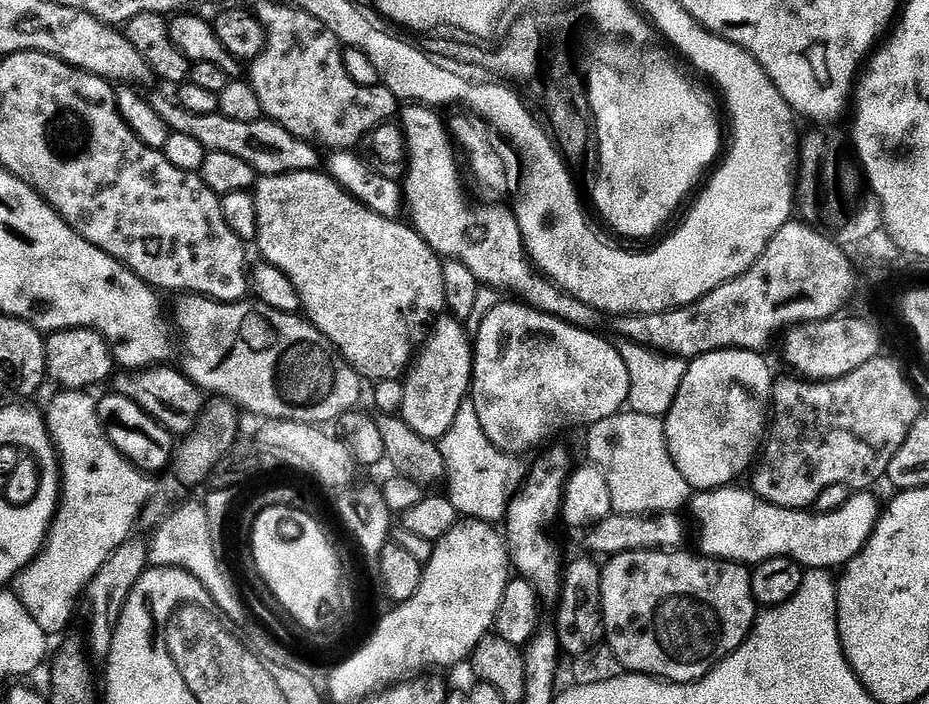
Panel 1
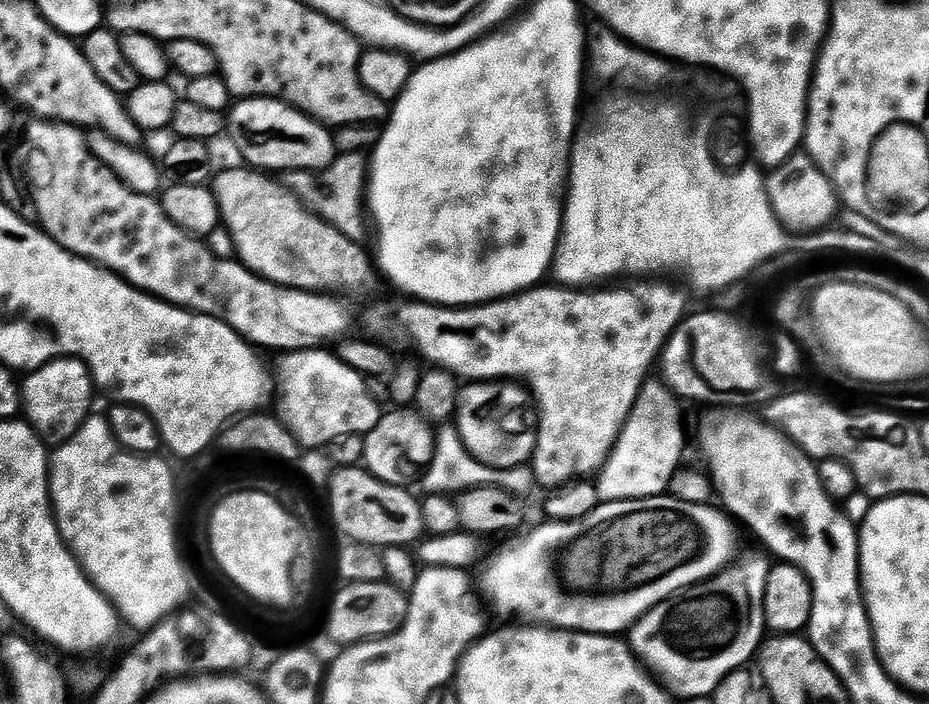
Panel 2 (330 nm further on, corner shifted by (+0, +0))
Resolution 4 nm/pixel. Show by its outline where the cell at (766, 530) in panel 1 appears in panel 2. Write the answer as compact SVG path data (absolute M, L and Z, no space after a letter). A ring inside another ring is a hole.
M671 494L601 503L580 519L545 523L525 540L506 549L485 570L484 588L498 611L517 616L520 619L517 621L531 621L553 630L594 632L610 637L627 633L651 608L693 584L711 580L737 559L737 525L719 507L682 502Z

